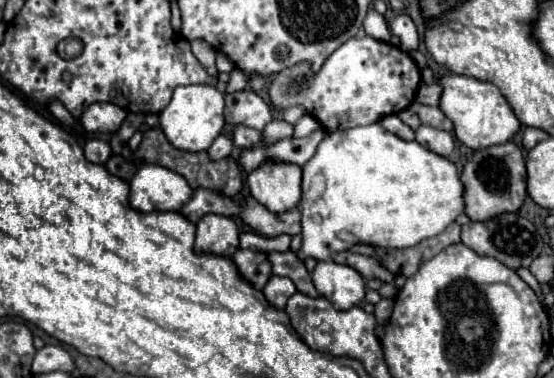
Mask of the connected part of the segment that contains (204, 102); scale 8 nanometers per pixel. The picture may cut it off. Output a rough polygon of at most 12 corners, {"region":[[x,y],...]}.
{"region":[[173,91],[161,129],[173,147],[207,151],[221,133],[223,93]]}

